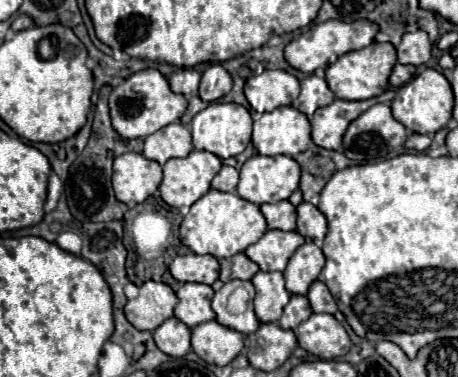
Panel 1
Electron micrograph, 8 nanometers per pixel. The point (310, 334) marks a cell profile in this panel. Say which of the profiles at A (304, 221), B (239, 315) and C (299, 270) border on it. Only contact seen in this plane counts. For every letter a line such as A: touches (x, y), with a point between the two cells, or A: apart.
A: apart
B: apart
C: apart

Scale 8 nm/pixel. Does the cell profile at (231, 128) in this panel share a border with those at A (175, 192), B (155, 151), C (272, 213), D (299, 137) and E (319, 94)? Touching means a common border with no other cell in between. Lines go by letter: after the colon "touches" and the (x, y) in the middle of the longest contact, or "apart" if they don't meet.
A: touches (209, 152)
B: touches (191, 138)
C: apart
D: touches (252, 131)
E: apart

